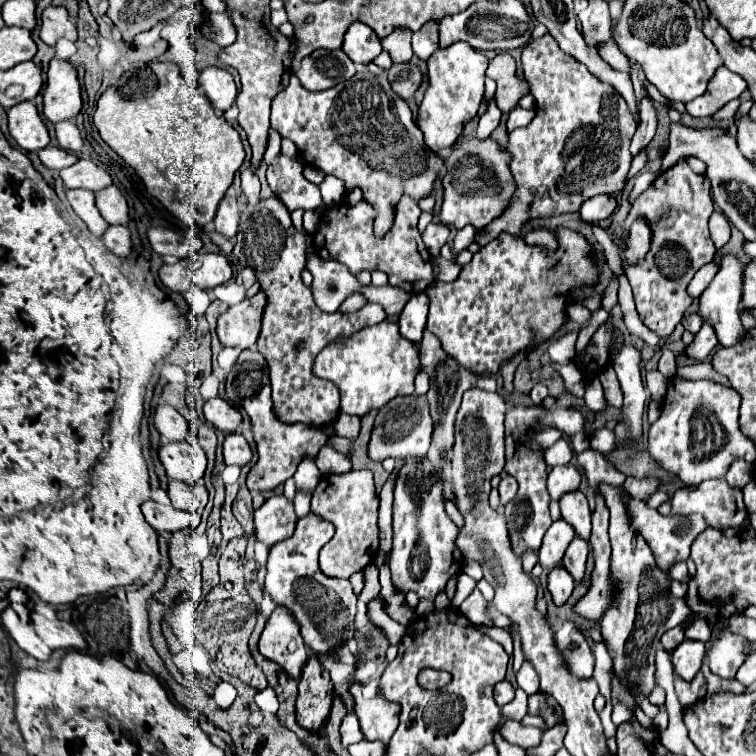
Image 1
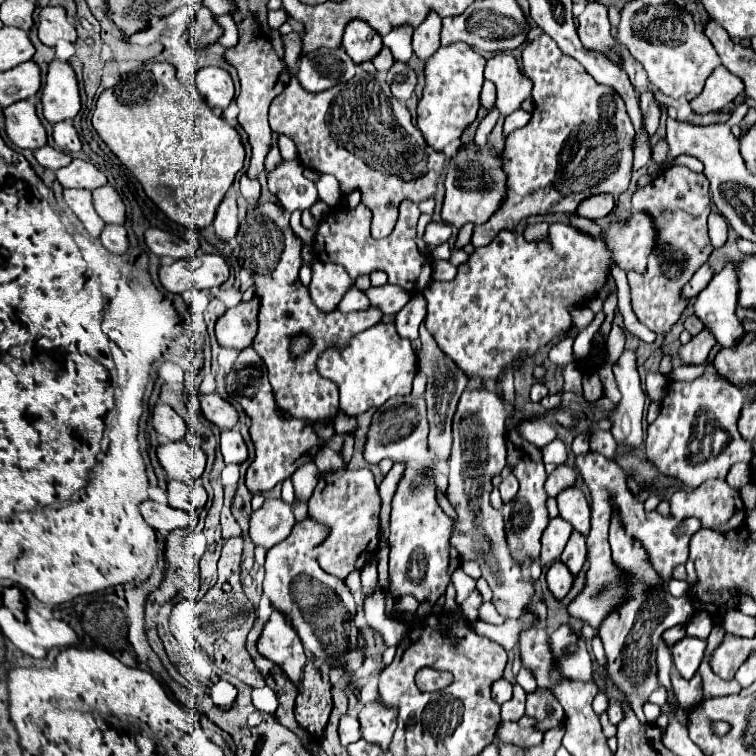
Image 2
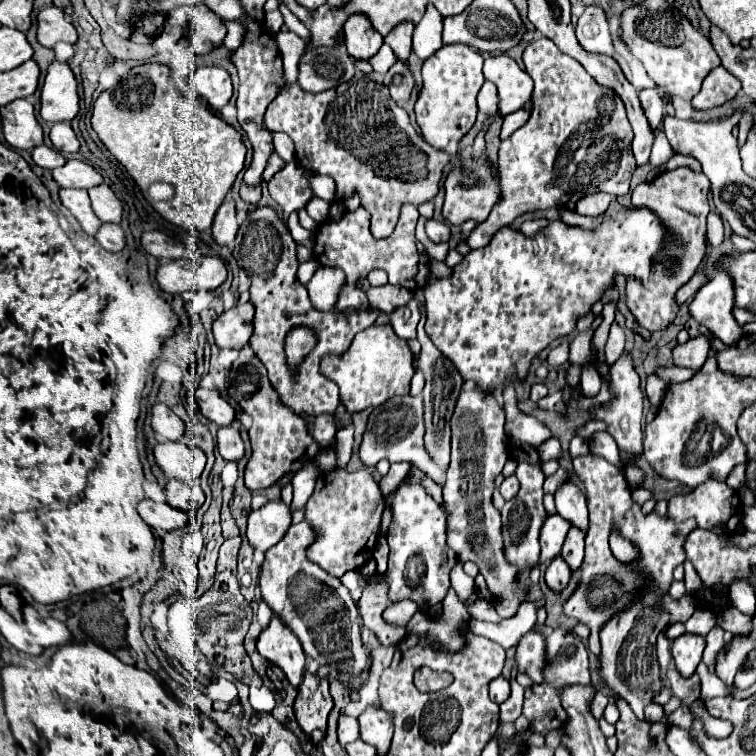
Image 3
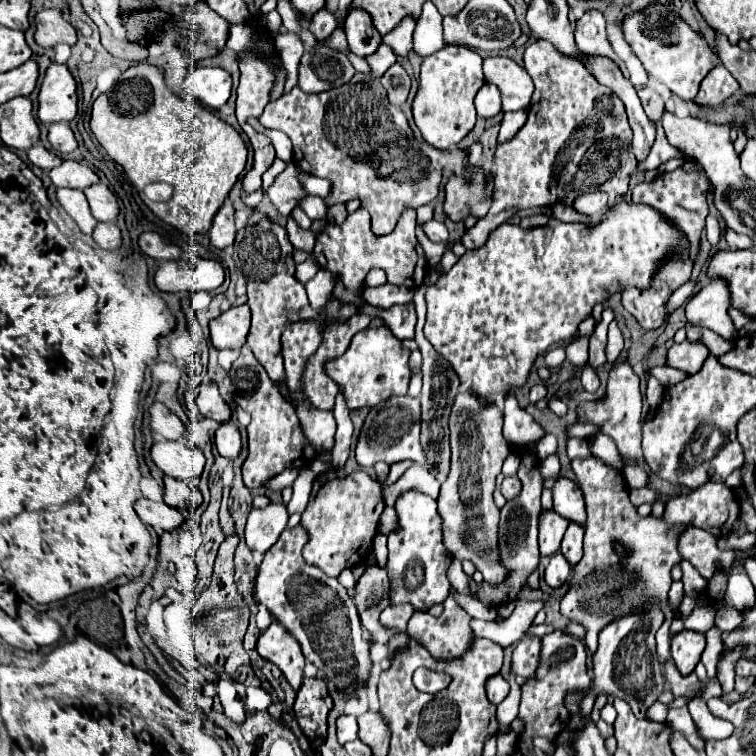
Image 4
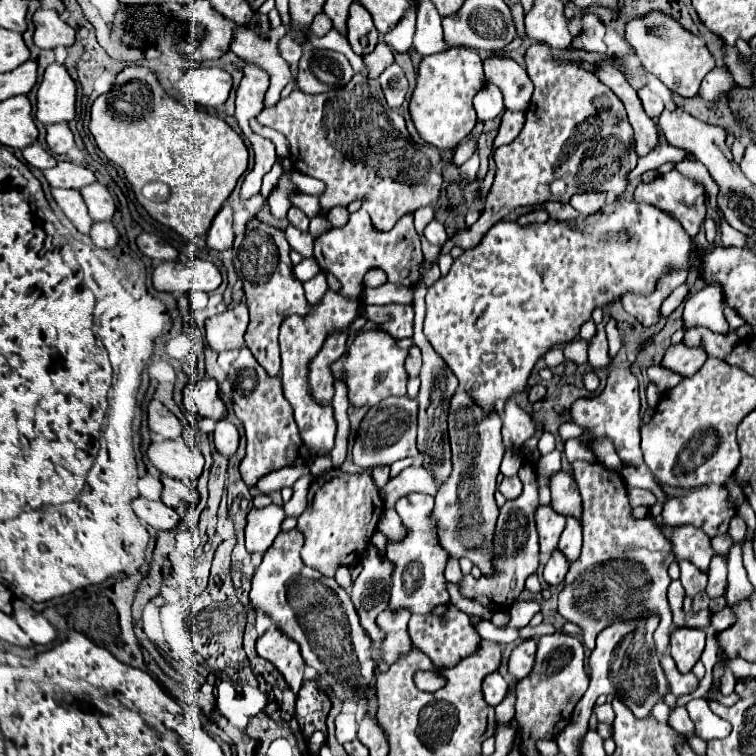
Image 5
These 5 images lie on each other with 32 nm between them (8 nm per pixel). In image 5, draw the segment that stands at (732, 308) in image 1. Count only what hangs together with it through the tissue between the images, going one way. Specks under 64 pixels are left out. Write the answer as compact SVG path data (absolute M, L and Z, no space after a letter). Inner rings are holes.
M704 286L684 304L684 314L682 314L684 330L694 326L704 326L710 328L712 332L720 334L728 332L730 328L722 314L722 308L724 308L724 296L720 296L720 288Z

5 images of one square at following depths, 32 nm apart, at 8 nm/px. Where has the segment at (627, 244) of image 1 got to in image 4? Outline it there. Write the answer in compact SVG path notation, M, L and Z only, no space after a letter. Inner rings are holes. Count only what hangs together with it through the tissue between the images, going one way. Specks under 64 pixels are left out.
M618 202L618 204L610 206L608 214L596 224L594 222L592 224L558 224L558 222L550 222L550 226L538 226L538 228L532 228L532 230L522 230L520 226L506 222L506 224L500 224L498 228L494 228L490 232L484 246L480 246L476 250L468 250L464 256L458 258L458 262L450 268L448 274L440 276L436 284L426 288L428 314L426 314L424 334L430 340L430 344L436 348L436 352L450 362L454 372L460 376L460 382L470 382L470 390L478 396L478 400L482 400L484 404L496 404L496 400L502 402L502 398L506 398L510 392L516 392L518 388L522 388L526 384L528 372L530 372L530 368L534 366L534 362L540 354L544 354L552 344L572 340L578 334L578 324L592 314L592 308L596 304L604 304L606 300L612 298L612 294L624 292L628 284L638 288L638 290L650 288L650 282L654 280L654 276L662 268L662 264L666 264L672 258L686 260L688 258L688 248L690 248L690 242L684 236L684 232L672 220L668 220L664 214L660 214L656 208L652 208L648 204Z

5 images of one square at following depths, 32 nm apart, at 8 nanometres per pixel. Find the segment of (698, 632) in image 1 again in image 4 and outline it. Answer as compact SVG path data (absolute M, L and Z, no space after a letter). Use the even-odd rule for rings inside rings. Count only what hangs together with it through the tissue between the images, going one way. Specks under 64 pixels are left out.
M710 606L706 608L696 608L686 620L686 628L688 630L696 630L696 632L706 632L712 628L712 620L714 620L714 610Z

